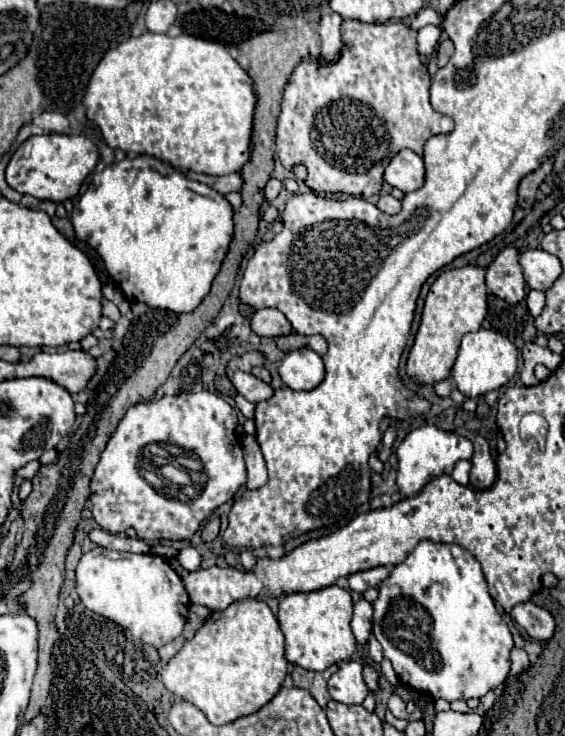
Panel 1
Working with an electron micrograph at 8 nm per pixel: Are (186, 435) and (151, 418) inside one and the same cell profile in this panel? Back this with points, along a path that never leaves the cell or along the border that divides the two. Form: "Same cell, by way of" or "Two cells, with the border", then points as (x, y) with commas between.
Same cell, by way of (182, 437), (173, 416)

